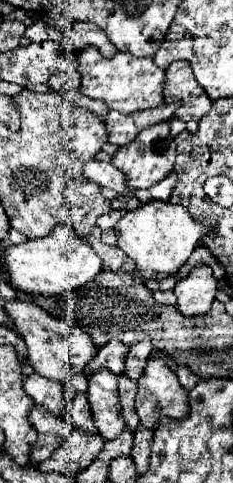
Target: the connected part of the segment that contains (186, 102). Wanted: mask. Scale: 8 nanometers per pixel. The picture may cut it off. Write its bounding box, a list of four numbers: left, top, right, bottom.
[165,61,211,133]

